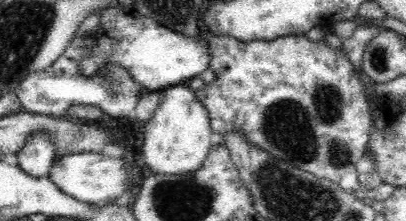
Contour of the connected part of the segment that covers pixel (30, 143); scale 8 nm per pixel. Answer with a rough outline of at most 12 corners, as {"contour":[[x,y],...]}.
{"contour":[[33,132],[17,165],[33,178],[50,174],[55,145],[48,132]]}

